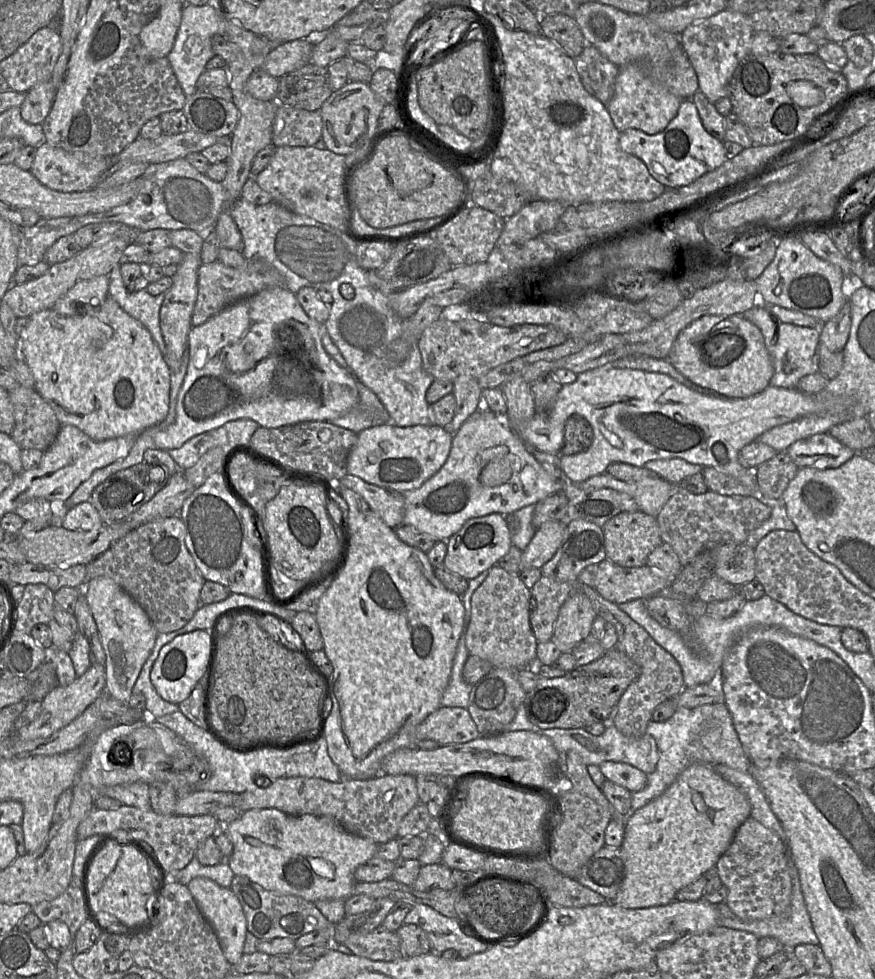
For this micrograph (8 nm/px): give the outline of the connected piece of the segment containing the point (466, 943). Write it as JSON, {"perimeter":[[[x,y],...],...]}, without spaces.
{"perimeter":[[[426,904],[413,905],[404,919],[404,924],[415,924],[427,933],[431,952],[441,954],[445,950],[453,949],[460,958],[467,958],[488,949],[469,934],[468,925],[447,917]]]}

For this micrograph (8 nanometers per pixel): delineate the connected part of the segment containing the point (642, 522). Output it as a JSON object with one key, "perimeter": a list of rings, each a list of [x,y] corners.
{"perimeter":[[[640,510],[620,511],[603,526],[606,558],[623,567],[639,567],[662,543],[657,518]]]}

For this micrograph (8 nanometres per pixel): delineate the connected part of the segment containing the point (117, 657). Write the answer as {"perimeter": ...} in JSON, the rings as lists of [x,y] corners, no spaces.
{"perimeter":[[[94,578],[80,590],[96,622],[106,655],[105,693],[128,703],[139,674],[154,648],[158,632],[145,610],[111,578]]]}

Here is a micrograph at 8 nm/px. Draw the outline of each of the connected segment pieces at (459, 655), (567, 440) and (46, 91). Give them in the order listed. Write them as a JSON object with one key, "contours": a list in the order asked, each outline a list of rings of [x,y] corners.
{"contours":[[[[464,632],[459,639],[457,651],[453,660],[448,685],[441,697],[441,706],[467,708],[472,685],[463,680],[463,666],[469,657],[465,644]]],[[[573,414],[565,422],[563,444],[559,455],[575,455],[589,448],[593,431],[589,422],[578,414]]],[[[52,80],[32,87],[26,94],[20,106],[22,118],[31,124],[41,124],[48,116],[56,94]]]]}

